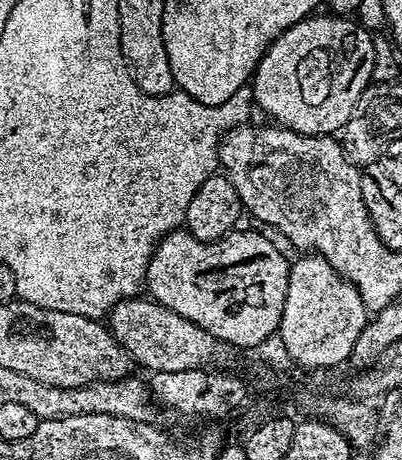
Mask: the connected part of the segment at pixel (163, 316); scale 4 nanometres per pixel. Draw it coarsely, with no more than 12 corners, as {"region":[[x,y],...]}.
{"region":[[136,296],[107,317],[150,373],[212,367],[226,345]]}

